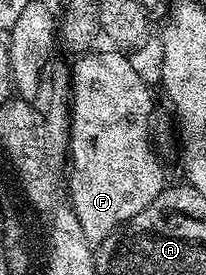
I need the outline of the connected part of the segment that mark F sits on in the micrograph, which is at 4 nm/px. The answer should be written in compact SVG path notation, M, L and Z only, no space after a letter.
M89 52L72 67L72 102L70 103L70 199L68 205L80 221L80 229L91 244L97 245L116 228L128 222L140 209L148 209L163 194L166 171L150 148L150 118L154 115L154 99L150 87L134 68L133 58L120 52Z

